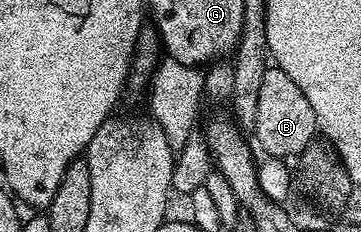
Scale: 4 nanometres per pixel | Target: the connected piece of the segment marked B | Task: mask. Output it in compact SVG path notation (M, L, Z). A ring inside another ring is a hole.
M268 66L265 78L261 81L261 93L257 96L257 121L253 128L255 139L264 156L273 159L290 160L290 155L302 156L317 139L317 128L313 117L313 105L301 93L293 77L279 67Z

